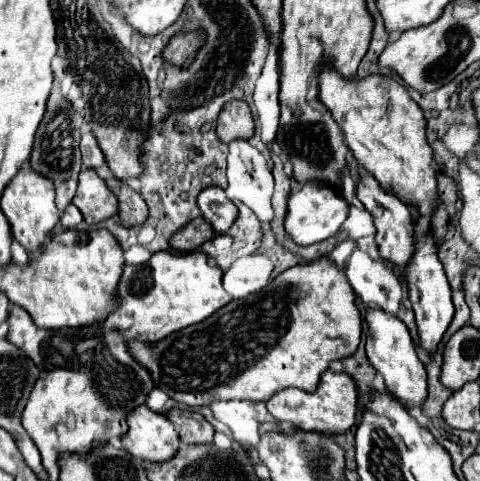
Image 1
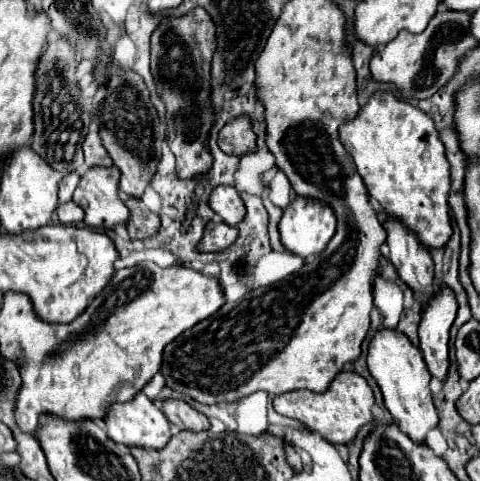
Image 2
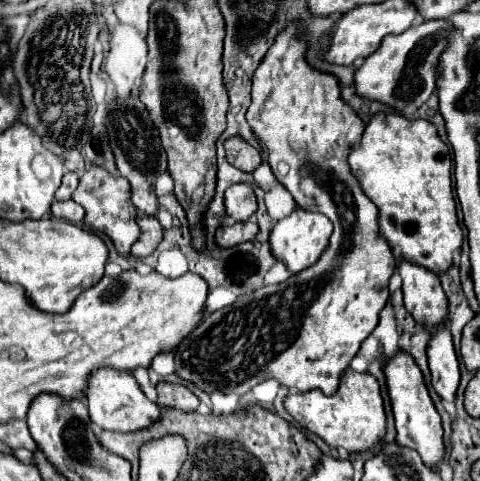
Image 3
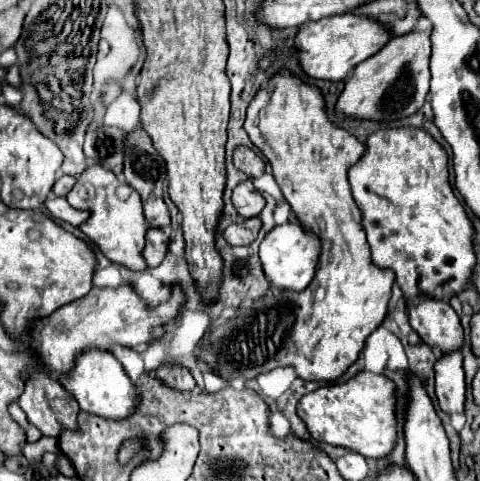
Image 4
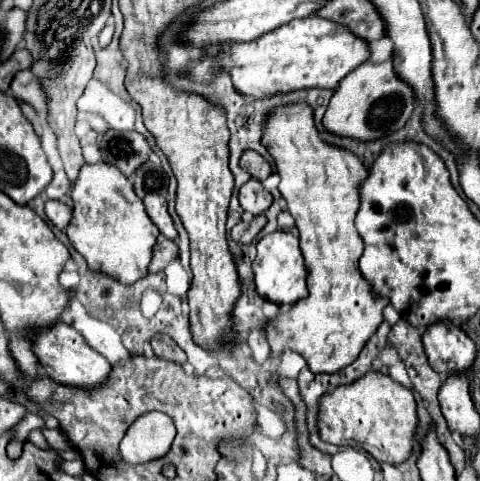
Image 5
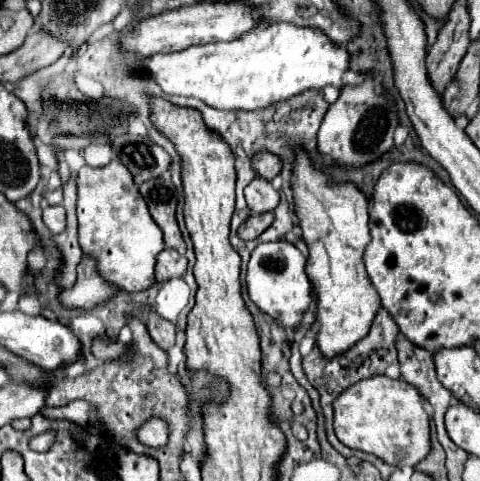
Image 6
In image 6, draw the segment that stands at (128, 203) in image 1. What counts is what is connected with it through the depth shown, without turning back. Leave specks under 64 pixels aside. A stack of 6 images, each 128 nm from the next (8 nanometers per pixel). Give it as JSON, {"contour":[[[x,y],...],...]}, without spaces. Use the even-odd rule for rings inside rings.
{"contour":[[[162,250],[156,258],[154,276],[156,280],[170,280],[178,278],[186,272],[186,256],[178,254],[176,250]]]}

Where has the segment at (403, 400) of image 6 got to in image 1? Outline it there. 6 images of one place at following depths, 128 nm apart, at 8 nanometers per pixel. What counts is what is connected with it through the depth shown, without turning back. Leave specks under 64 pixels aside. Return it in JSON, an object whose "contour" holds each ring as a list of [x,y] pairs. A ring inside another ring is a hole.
{"contour":[[[328,370],[322,374],[318,388],[314,392],[304,392],[298,388],[280,390],[266,402],[266,408],[278,422],[292,422],[304,430],[342,434],[354,424],[356,410],[358,410],[356,402],[358,402],[358,392],[354,380],[344,372],[334,374]]]}

